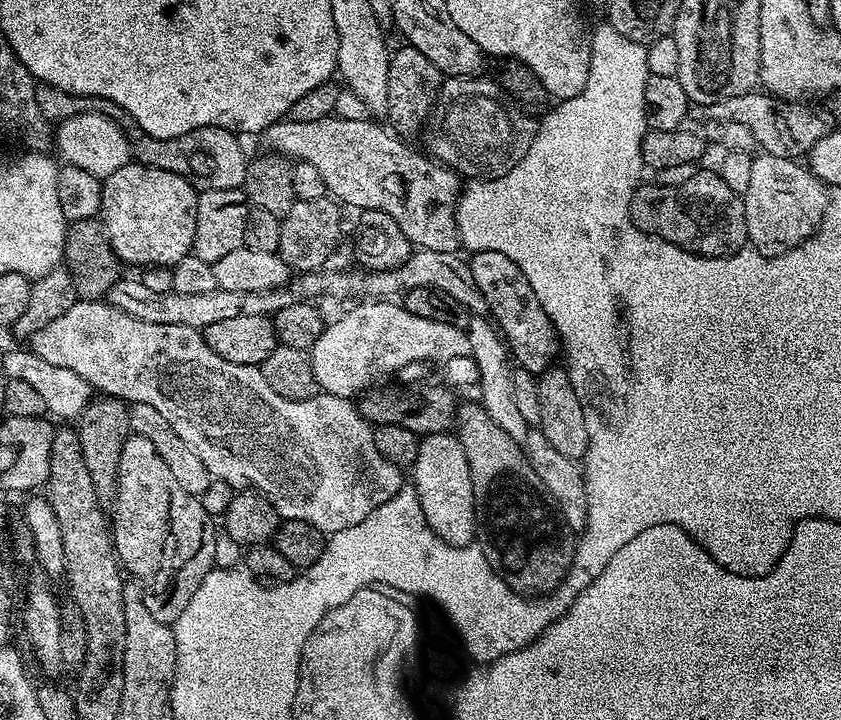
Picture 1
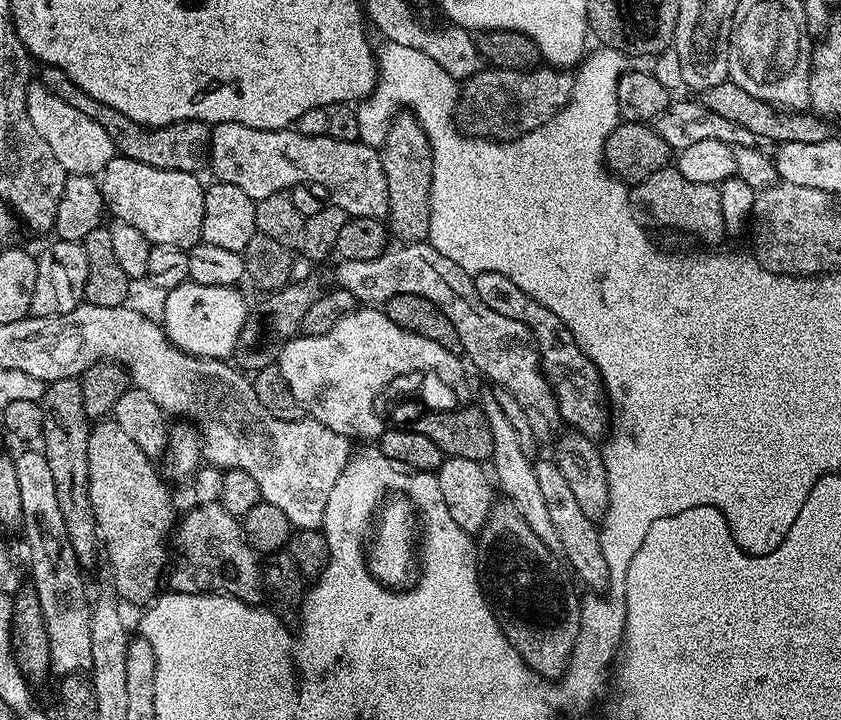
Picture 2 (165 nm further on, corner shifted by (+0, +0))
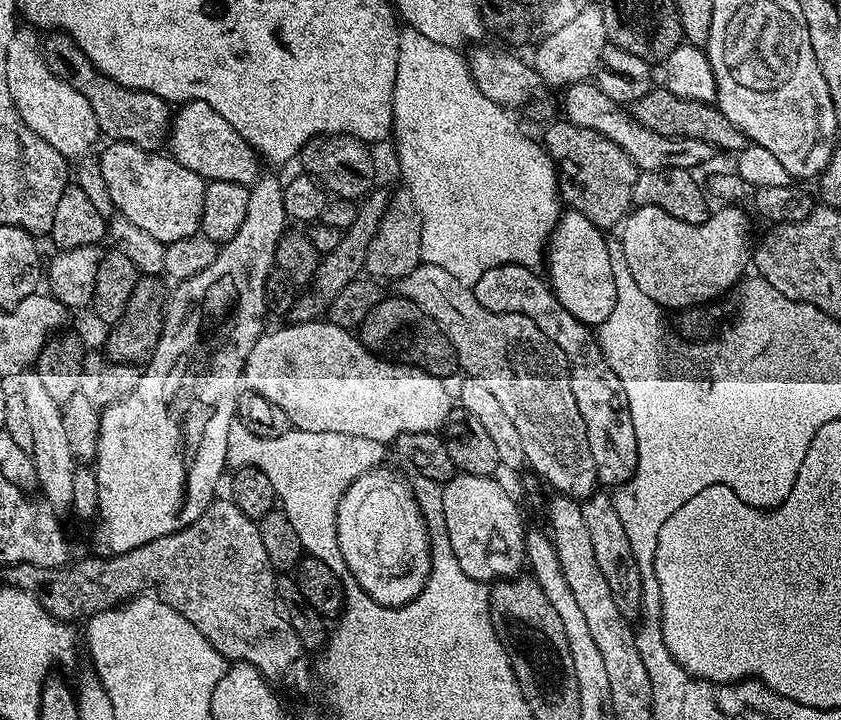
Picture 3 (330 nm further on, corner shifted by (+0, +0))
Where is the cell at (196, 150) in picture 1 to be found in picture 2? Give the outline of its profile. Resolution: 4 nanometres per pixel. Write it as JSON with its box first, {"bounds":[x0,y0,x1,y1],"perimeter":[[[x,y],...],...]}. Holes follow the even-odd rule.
{"bounds":[38,67,210,173],"perimeter":[[[41,67],[38,80],[46,86],[46,90],[50,90],[50,94],[62,98],[62,102],[68,103],[69,106],[74,106],[74,110],[82,110],[86,118],[94,118],[94,122],[98,122],[98,126],[102,126],[102,130],[110,134],[110,142],[121,156],[134,158],[134,162],[146,162],[146,166],[158,166],[162,170],[190,173],[195,173],[200,159],[202,161],[205,159],[210,143],[210,128],[201,120],[183,120],[161,128],[143,128],[138,122],[130,122],[126,114],[118,114],[118,110],[106,106],[106,102],[98,102],[98,98],[90,98],[86,90],[70,82],[70,78],[61,68]]]}

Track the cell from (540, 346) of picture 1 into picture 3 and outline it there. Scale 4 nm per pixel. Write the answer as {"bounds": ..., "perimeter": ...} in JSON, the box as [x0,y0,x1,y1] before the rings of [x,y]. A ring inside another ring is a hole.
{"bounds":[471,264,638,486],"perimeter":[[[503,264],[494,266],[494,270],[486,270],[478,282],[471,285],[471,290],[491,312],[513,312],[522,314],[546,334],[559,348],[564,351],[564,357],[568,359],[568,366],[572,373],[572,393],[578,402],[578,410],[582,410],[582,422],[586,422],[586,438],[590,442],[590,454],[594,454],[594,466],[596,467],[596,478],[601,485],[612,484],[619,486],[627,484],[631,480],[634,470],[638,466],[638,442],[634,438],[634,422],[630,418],[630,406],[626,398],[626,390],[622,390],[622,378],[610,370],[610,362],[600,349],[600,343],[596,340],[596,333],[589,325],[582,323],[570,310],[558,302],[558,298],[551,290],[551,287],[543,279],[536,277],[537,273],[530,268],[524,268],[520,264]]]}

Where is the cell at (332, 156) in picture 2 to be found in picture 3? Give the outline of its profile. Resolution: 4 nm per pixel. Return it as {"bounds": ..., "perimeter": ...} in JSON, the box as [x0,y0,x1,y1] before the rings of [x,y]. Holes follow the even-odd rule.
{"bounds":[166,100,262,186],"perimeter":[[[190,100],[175,109],[166,144],[169,149],[172,147],[172,159],[198,174],[205,182],[221,180],[251,186],[261,175],[262,164],[256,151],[238,130],[234,130],[234,126],[230,126],[230,122],[226,122],[226,118],[222,118],[222,114],[218,114],[218,110],[214,110],[214,106],[206,102]]]}

